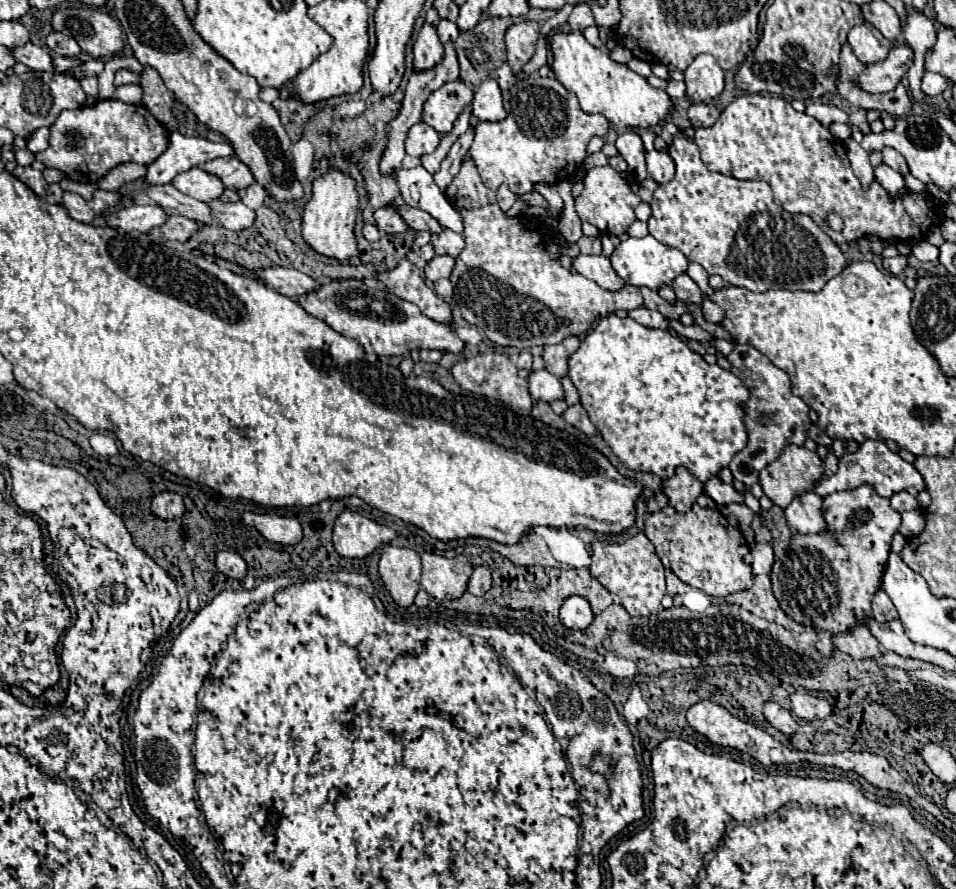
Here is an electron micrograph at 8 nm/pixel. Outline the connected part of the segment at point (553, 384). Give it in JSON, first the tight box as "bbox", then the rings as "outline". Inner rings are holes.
{"bbox":[527,369,563,403],"outline":[[[547,369],[531,371],[527,385],[529,385],[529,393],[535,401],[551,403],[551,401],[563,397],[563,389],[561,389],[559,379],[555,375],[551,375]]]}

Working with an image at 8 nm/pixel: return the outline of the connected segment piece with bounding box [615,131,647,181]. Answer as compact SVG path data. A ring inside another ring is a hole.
M627 131L617 137L615 147L619 149L619 155L627 161L627 165L635 173L635 177L639 181L643 181L647 177L647 169L645 169L645 149L643 149L641 137L633 131Z

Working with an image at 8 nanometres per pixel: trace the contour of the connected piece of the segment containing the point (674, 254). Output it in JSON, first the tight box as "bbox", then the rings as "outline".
{"bbox":[611,235,687,291],"outline":[[[647,235],[643,239],[635,239],[635,237],[629,237],[627,241],[623,241],[611,255],[611,263],[613,263],[613,269],[615,273],[625,281],[625,283],[631,283],[631,285],[637,285],[637,287],[649,287],[653,291],[657,291],[659,285],[667,283],[671,285],[671,281],[679,275],[679,273],[685,273],[687,271],[687,259],[681,251],[669,247],[669,245],[663,245],[661,241],[657,241],[655,237]]]}

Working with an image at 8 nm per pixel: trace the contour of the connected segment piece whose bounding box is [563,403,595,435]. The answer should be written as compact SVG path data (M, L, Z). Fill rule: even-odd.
M579 403L567 407L567 411L563 413L563 419L565 419L567 423L575 425L577 429L581 429L585 435L593 435L593 433L595 433L595 425L591 423L587 411L585 411L583 405L579 405Z

